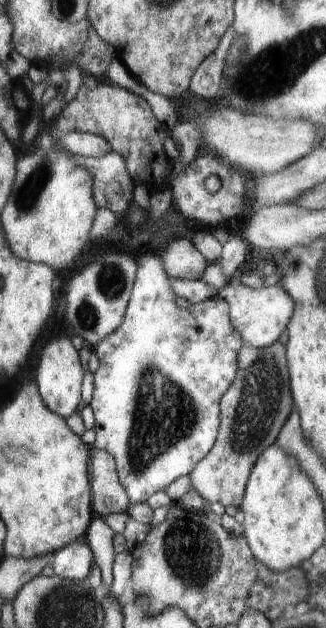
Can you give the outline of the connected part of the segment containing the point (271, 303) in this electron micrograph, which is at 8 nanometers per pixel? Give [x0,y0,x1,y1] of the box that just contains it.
[219,281,295,348]

